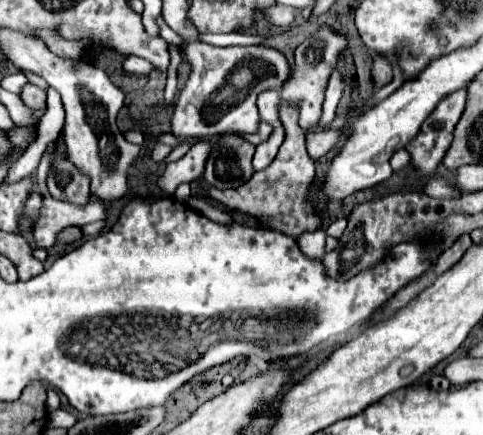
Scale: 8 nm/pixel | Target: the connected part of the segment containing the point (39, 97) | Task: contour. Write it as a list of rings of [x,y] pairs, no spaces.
[[[26,84],[24,90],[20,92],[20,98],[22,98],[24,106],[28,106],[30,110],[42,110],[42,108],[46,108],[46,92],[40,90],[34,84]]]

